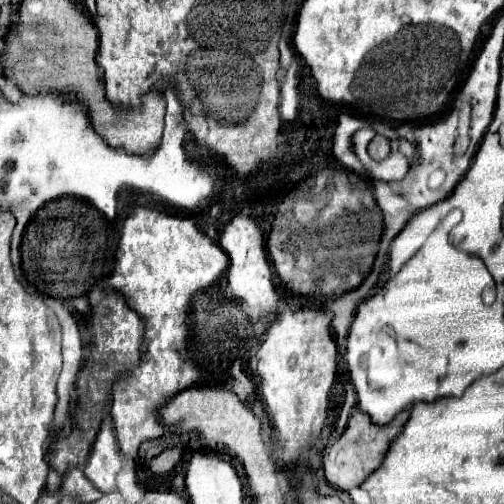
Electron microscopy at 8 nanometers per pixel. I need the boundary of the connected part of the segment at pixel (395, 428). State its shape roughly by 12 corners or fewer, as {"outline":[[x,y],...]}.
{"outline":[[354,411],[324,451],[328,483],[358,487],[382,465],[410,413],[388,427]]}

